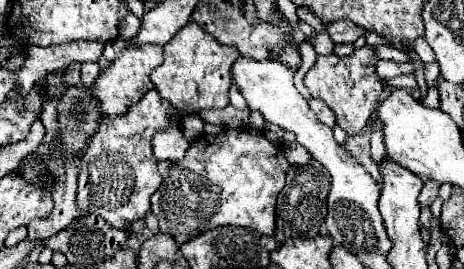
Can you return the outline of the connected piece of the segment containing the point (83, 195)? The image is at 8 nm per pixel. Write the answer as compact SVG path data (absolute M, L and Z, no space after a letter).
M151 89L139 103L129 107L125 115L101 121L99 131L91 137L79 167L77 203L89 213L101 215L113 227L123 227L135 219L143 219L151 211L151 195L161 185L157 159L153 157L153 133L165 131L169 121L179 117L179 109L169 105L157 89Z

